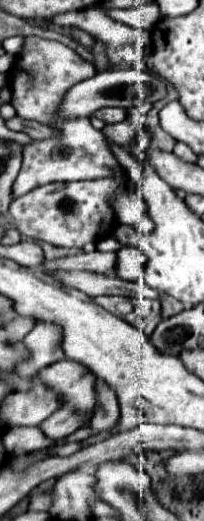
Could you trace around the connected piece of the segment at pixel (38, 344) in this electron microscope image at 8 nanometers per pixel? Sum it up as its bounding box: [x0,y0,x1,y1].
[16,324,64,380]

